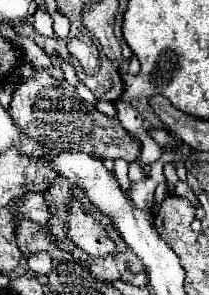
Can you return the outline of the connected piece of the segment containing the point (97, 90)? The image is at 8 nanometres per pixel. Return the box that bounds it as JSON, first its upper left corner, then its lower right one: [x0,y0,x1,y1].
[77,55,123,101]

